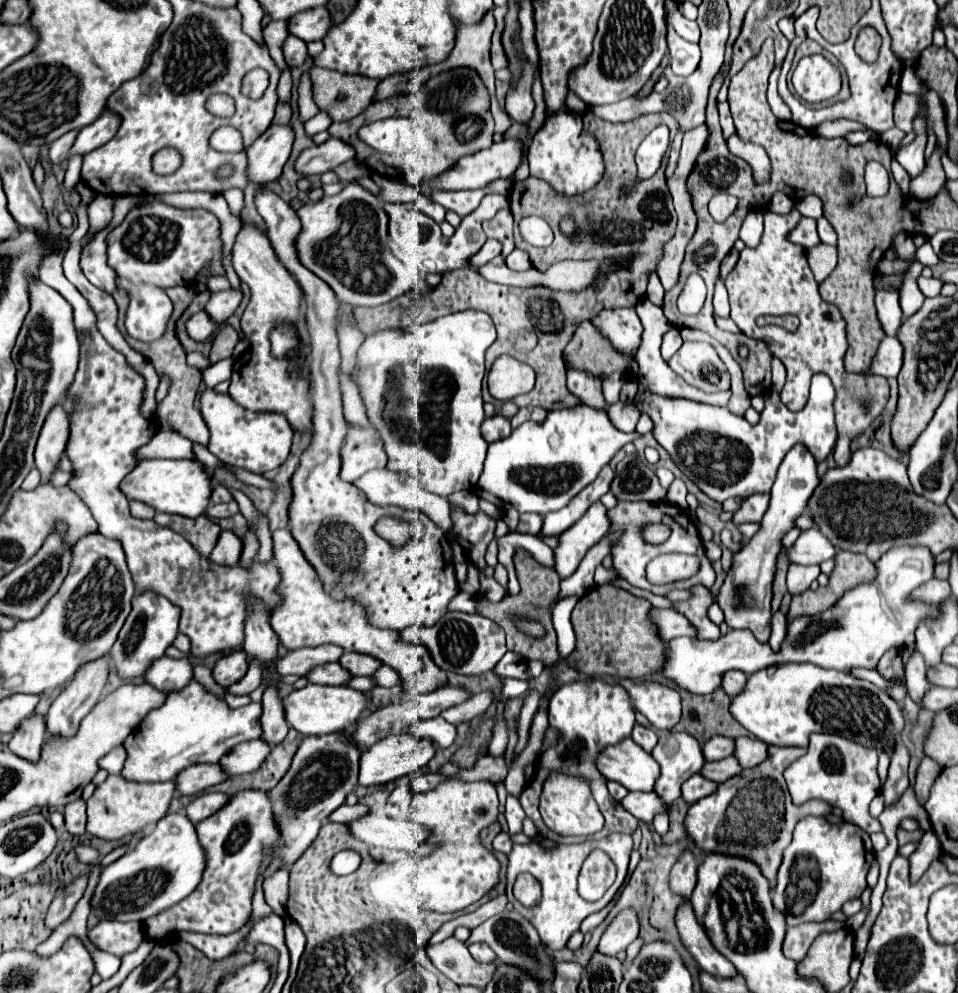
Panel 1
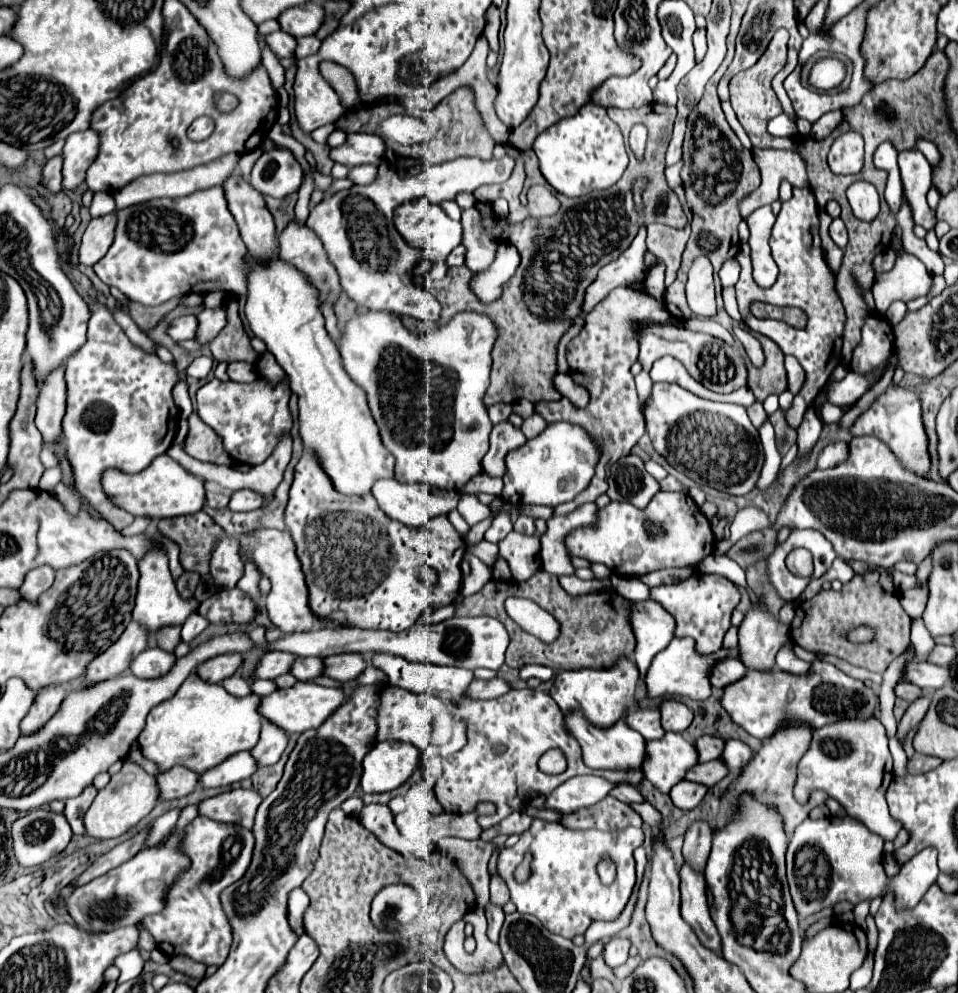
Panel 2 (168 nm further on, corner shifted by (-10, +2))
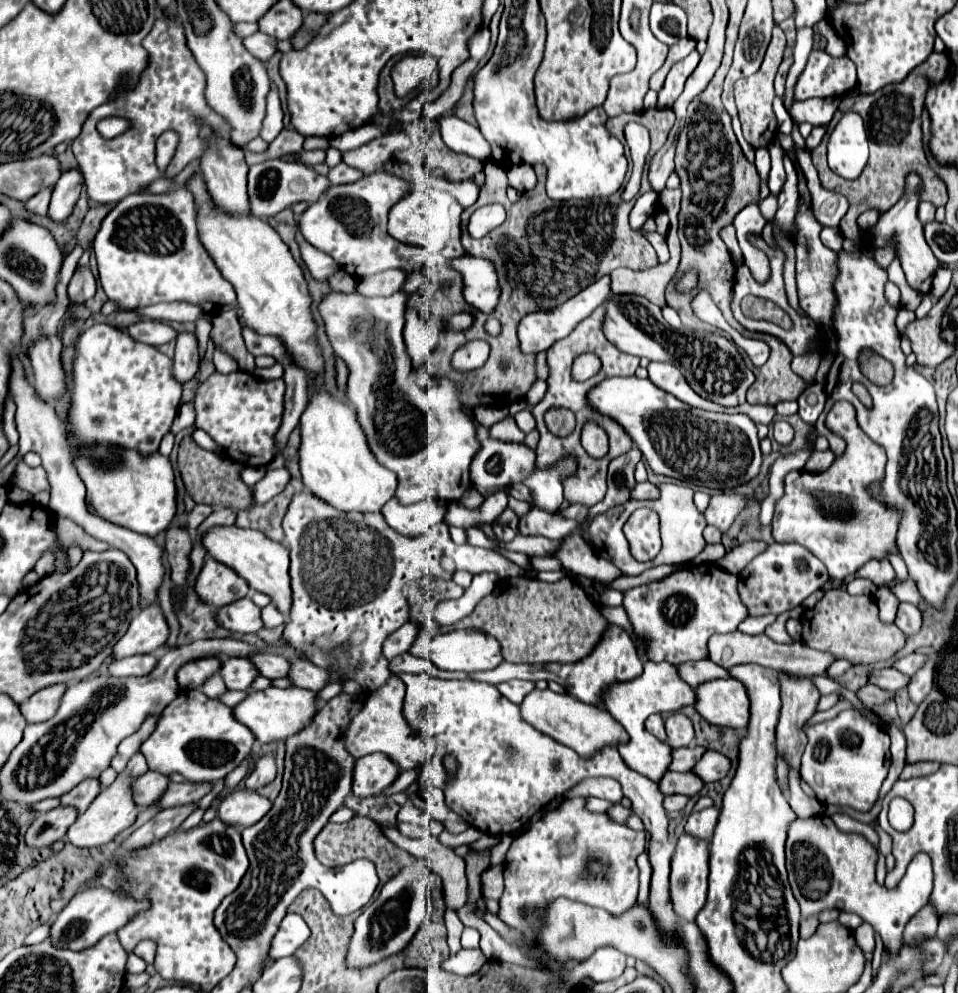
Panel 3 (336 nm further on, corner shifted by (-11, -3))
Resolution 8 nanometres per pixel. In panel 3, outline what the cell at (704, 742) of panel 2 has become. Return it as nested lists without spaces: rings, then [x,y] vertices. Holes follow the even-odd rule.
[[[690,745],[690,747],[682,747],[682,749],[674,749],[672,751],[672,765],[670,771],[692,771],[694,763],[698,763],[704,755],[704,747],[700,745]]]

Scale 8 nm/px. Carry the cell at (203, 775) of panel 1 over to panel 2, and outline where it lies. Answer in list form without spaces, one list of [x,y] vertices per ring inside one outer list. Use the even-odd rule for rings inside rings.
[[[175,766],[157,774],[159,800],[173,800],[173,798],[191,794],[197,788],[197,780],[199,780],[199,774],[183,766]]]

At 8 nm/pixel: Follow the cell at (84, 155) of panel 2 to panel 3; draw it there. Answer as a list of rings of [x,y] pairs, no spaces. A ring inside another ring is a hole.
[[[78,169],[64,171],[64,175],[56,181],[56,187],[52,193],[52,203],[48,209],[50,219],[62,221],[72,213],[72,209],[80,197],[80,191],[82,191],[82,181],[84,181],[84,177],[80,175]]]

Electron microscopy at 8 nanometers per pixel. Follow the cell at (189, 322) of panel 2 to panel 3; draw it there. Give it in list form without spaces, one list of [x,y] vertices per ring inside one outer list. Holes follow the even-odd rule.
[[[140,321],[132,327],[128,327],[128,335],[142,343],[160,347],[164,343],[174,341],[178,337],[178,331],[166,323],[160,323],[160,321]]]

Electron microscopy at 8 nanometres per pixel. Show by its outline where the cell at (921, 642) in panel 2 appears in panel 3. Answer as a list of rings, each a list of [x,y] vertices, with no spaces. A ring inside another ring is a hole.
[[[900,603],[898,615],[896,615],[896,625],[906,633],[906,635],[916,635],[922,627],[922,615],[920,611],[910,605],[910,603]]]

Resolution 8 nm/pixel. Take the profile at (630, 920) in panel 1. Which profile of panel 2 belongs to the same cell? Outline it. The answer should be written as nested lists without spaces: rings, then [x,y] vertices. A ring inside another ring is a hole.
[[[611,938],[605,946],[603,946],[603,960],[609,968],[617,968],[619,964],[625,964],[629,958],[629,948],[631,942],[627,942],[625,938]]]

